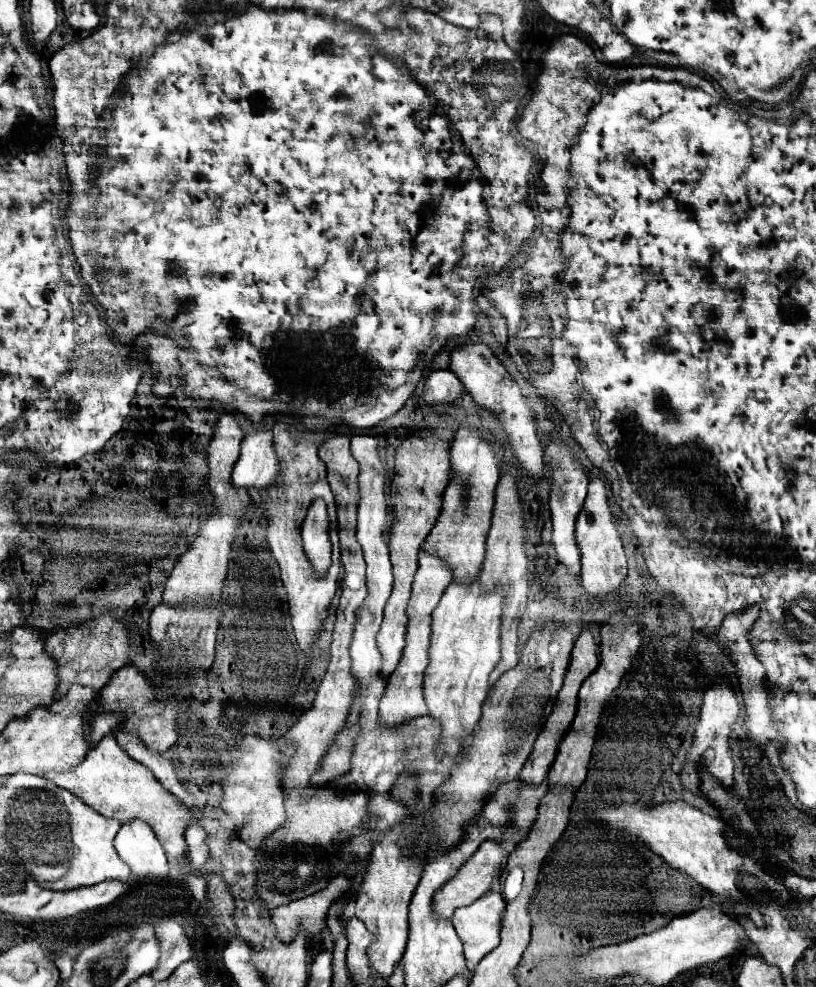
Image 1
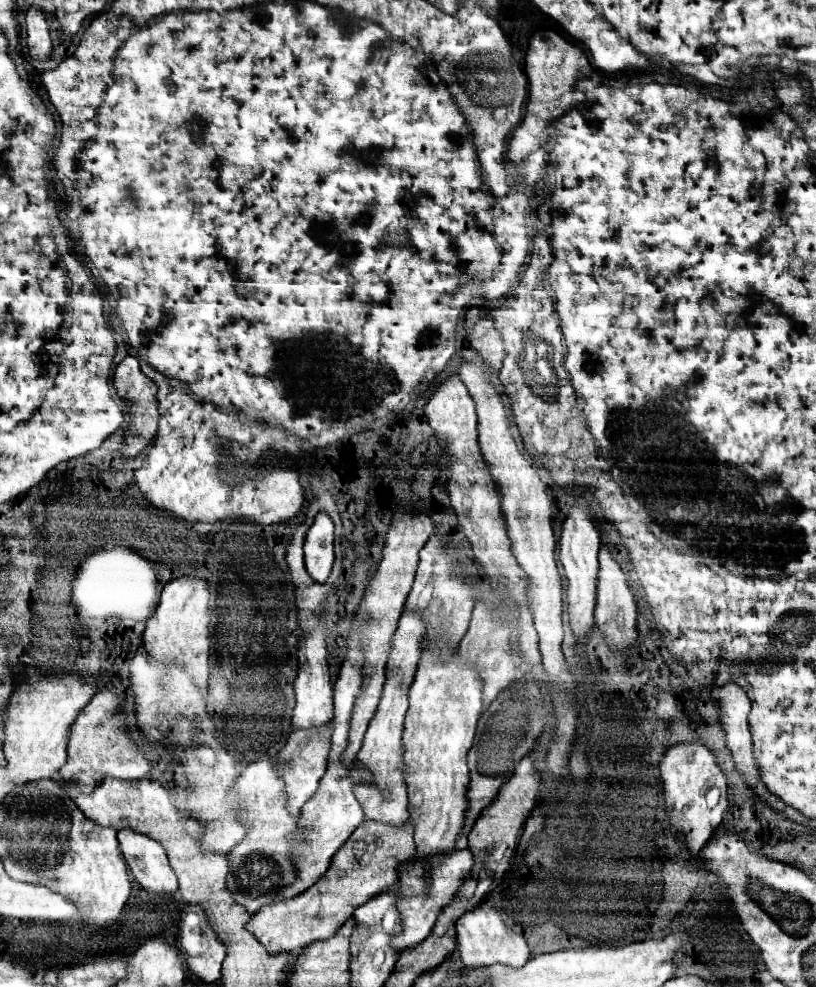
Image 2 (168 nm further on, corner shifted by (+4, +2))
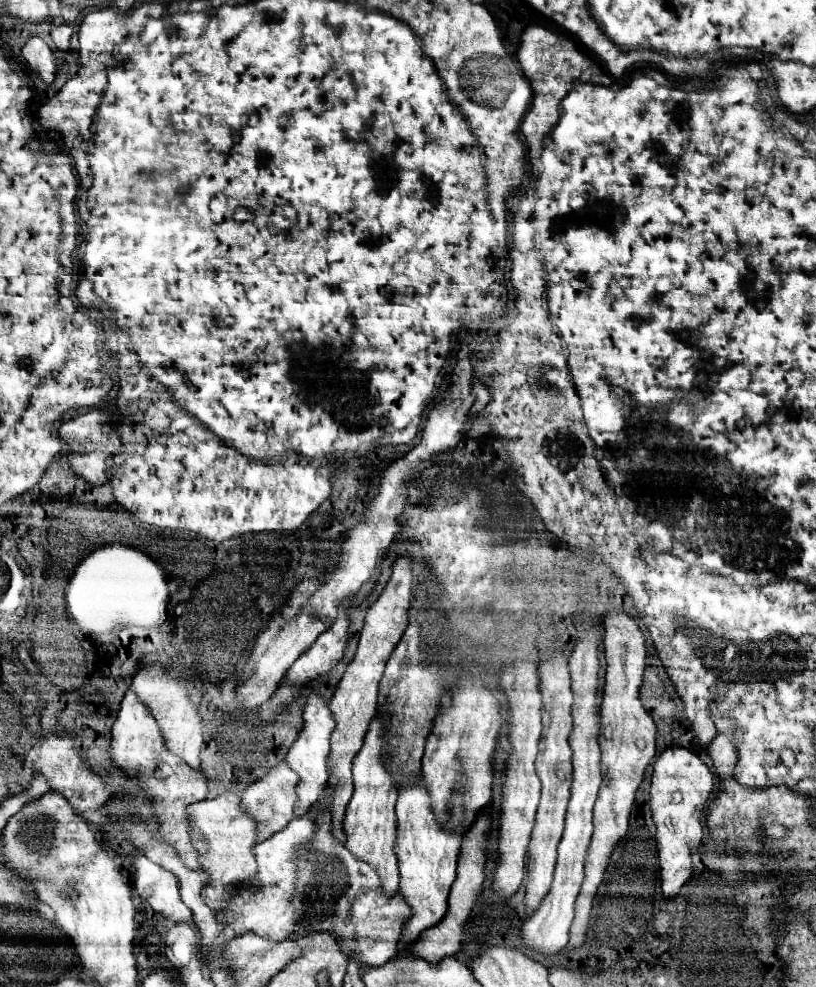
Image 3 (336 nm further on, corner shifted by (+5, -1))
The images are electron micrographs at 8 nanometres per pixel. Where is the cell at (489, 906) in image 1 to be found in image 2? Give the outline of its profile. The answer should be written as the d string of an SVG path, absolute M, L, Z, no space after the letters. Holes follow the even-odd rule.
M482 904L476 910L460 916L456 922L456 936L458 936L458 956L462 958L462 964L466 968L492 966L492 964L524 966L532 958L526 938L514 932L510 926L506 926L502 914L488 904Z

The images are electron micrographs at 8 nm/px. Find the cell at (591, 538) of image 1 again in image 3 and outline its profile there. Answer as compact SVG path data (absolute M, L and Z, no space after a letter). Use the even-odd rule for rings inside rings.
M623 609L609 611L603 617L603 627L605 627L603 649L607 657L607 675L605 675L605 689L601 703L601 735L599 735L599 745L603 753L601 759L603 783L599 797L595 801L595 815L593 815L595 831L585 861L585 881L575 901L575 919L571 925L571 939L567 943L567 949L577 949L585 941L591 907L581 903L593 903L593 897L597 895L597 887L603 881L603 871L609 863L613 847L617 845L619 839L627 835L629 813L635 799L635 791L643 781L647 765L655 757L655 723L651 715L645 713L639 699L639 687L643 683L645 653L647 653L645 635L637 625L637 621Z

